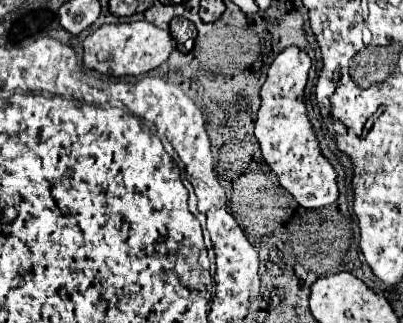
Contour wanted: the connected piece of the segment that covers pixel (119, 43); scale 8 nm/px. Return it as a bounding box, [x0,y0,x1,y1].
[83,21,175,77]

